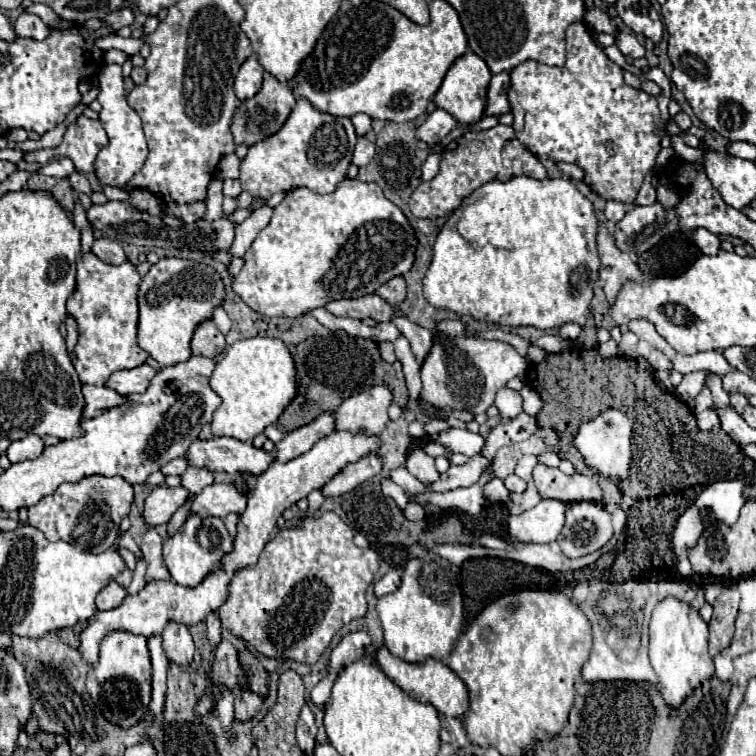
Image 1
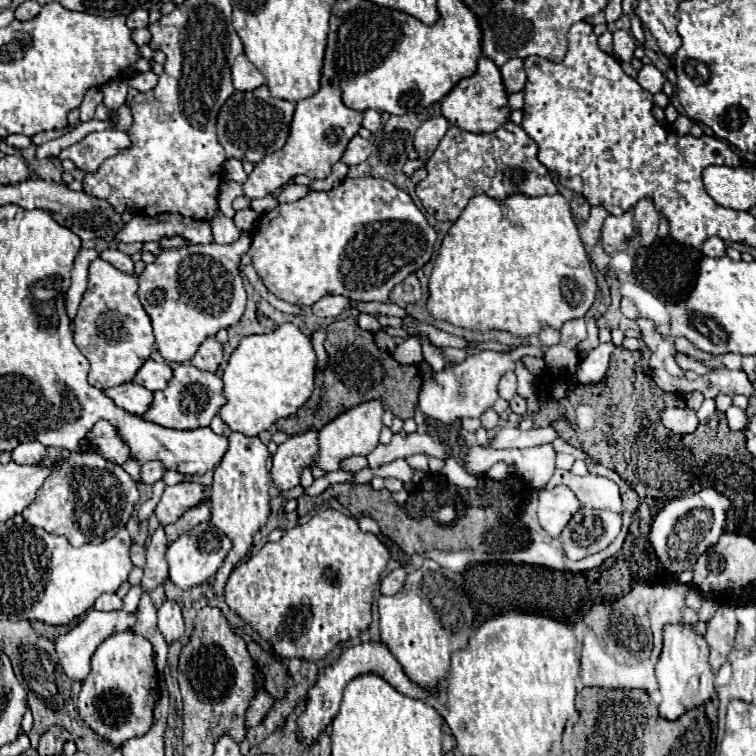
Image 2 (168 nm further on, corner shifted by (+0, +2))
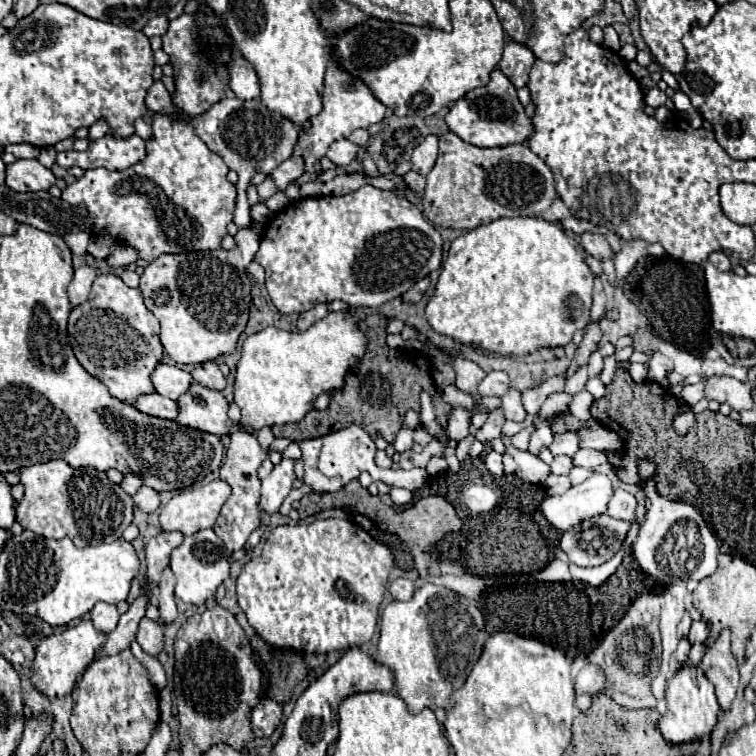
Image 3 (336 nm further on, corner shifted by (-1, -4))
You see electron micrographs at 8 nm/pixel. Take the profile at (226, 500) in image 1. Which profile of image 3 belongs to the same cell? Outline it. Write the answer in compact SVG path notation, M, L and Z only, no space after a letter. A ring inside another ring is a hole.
M163 531L155 537L149 539L149 543L145 545L145 555L147 555L147 583L149 587L157 585L157 579L161 577L161 571L169 565L169 555L175 547L179 547L183 541L183 533L175 531Z

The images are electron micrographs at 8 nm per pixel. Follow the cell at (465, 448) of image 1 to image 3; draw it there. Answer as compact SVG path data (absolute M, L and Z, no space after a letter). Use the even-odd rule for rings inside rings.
M567 431L563 435L555 435L549 451L553 455L567 455L573 457L579 451L579 435L577 431Z

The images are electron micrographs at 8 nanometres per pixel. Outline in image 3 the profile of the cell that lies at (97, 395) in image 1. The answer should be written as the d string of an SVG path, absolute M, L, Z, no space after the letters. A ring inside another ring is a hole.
M151 393L151 395L141 395L135 403L135 409L153 415L153 417L165 417L165 419L175 419L177 417L177 403L159 395L159 393Z

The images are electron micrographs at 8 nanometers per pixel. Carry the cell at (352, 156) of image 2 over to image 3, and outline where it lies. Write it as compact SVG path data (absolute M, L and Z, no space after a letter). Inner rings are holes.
M341 139L341 141L337 141L337 143L333 143L329 147L327 159L333 161L337 167L345 167L345 165L349 165L355 159L357 151L359 151L359 145L351 143L349 139Z

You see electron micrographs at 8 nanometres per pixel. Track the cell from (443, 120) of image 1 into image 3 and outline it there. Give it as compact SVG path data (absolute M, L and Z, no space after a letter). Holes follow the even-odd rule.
M429 135L419 147L415 147L411 155L411 169L415 173L427 177L427 173L433 169L437 161L437 145L439 145L439 139L435 135Z

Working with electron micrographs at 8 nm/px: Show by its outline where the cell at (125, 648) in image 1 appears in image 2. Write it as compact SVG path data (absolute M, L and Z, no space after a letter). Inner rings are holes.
M128 631L128 633L116 633L108 639L104 639L96 653L92 655L92 671L82 681L82 691L78 699L78 711L82 719L104 739L120 747L124 741L132 737L140 737L148 731L152 725L152 709L158 699L158 671L154 665L154 651L148 639Z

